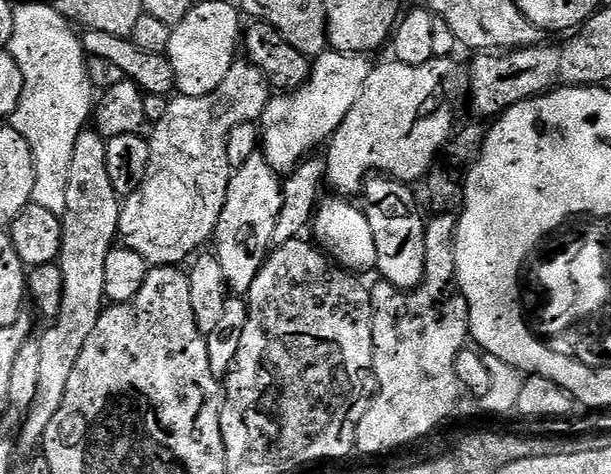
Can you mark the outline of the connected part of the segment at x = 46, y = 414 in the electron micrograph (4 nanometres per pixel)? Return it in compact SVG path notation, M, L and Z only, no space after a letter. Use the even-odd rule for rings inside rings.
M87 129L76 137L76 149L72 152L72 165L68 172L68 205L61 215L62 244L56 260L64 273L64 301L60 305L60 313L49 324L50 327L37 340L40 345L40 378L36 385L36 401L25 412L26 424L22 427L22 436L16 439L17 446L26 455L43 446L48 425L60 409L64 395L68 389L68 381L72 378L72 369L76 369L76 361L80 361L80 353L84 353L84 345L88 345L88 337L92 337L92 329L96 329L96 321L100 321L104 304L107 302L104 293L104 265L108 265L108 253L114 250L119 238L118 226L123 200L112 189L112 180L108 177L108 153L106 139L96 129Z

